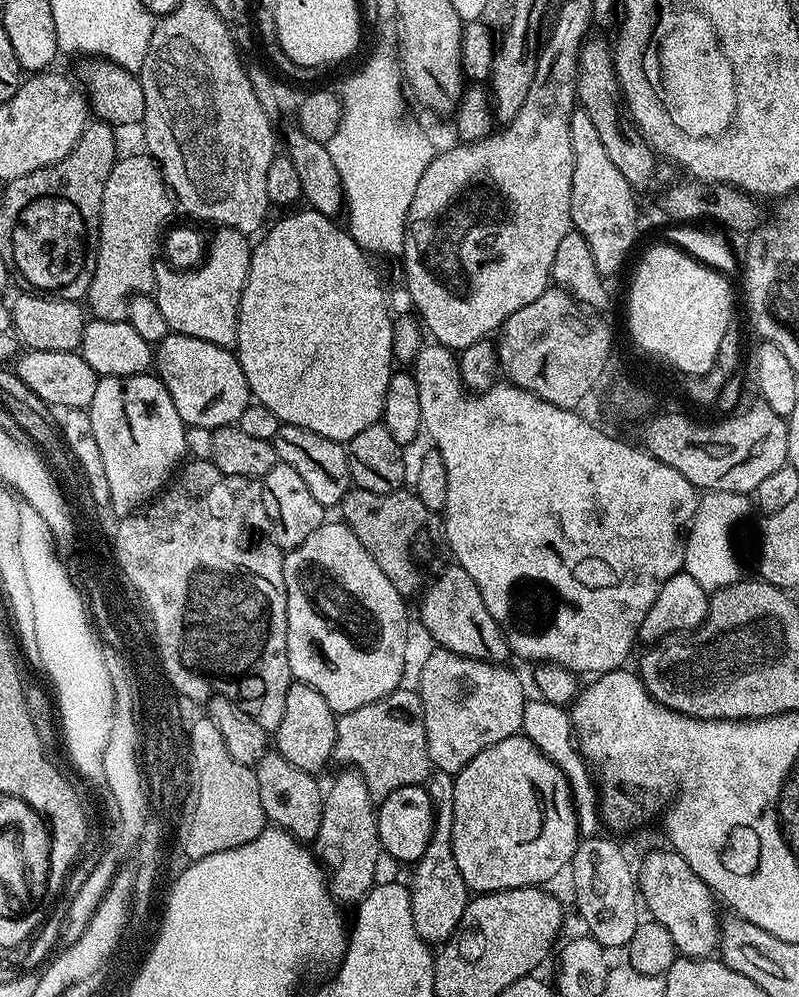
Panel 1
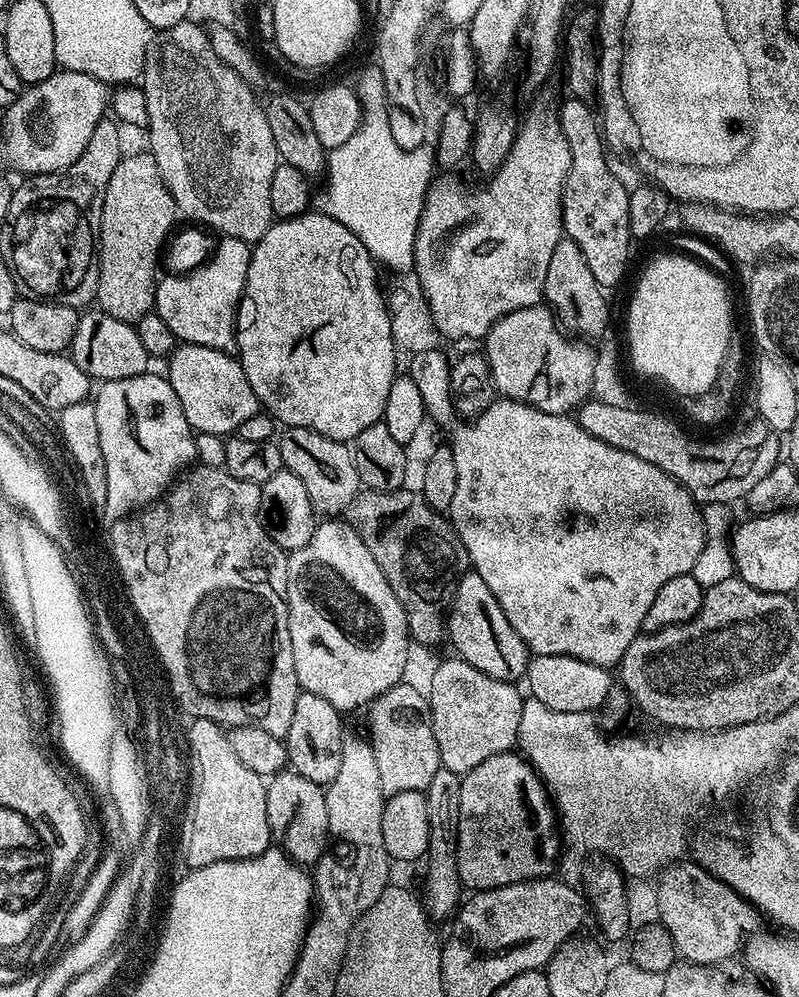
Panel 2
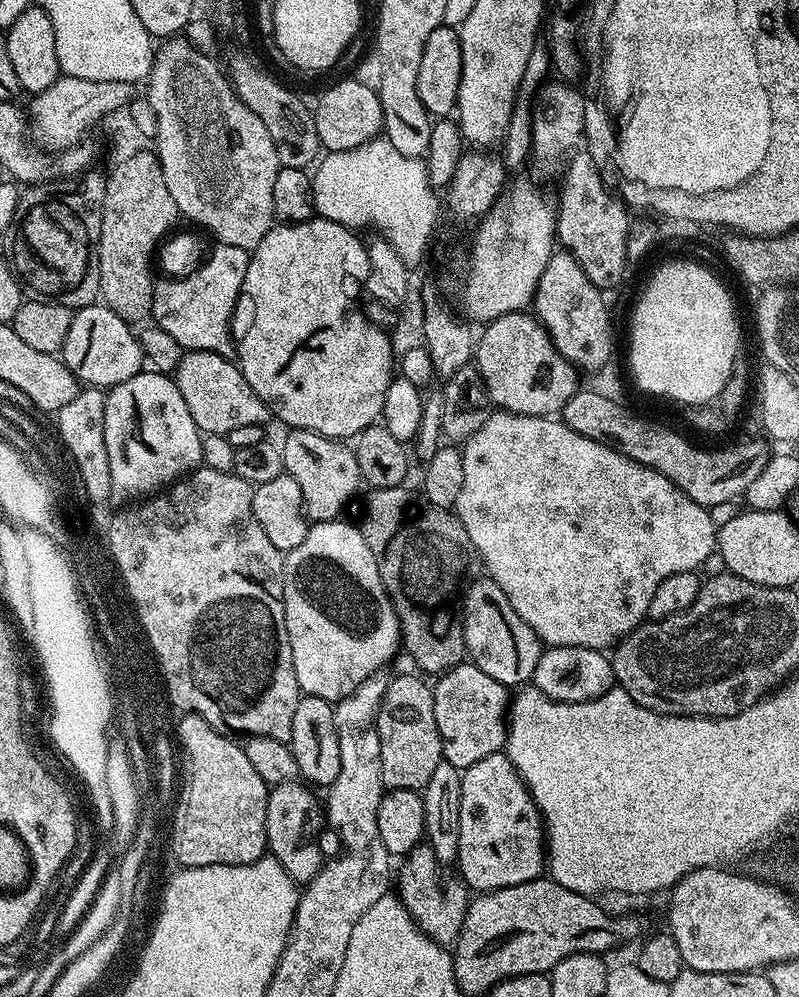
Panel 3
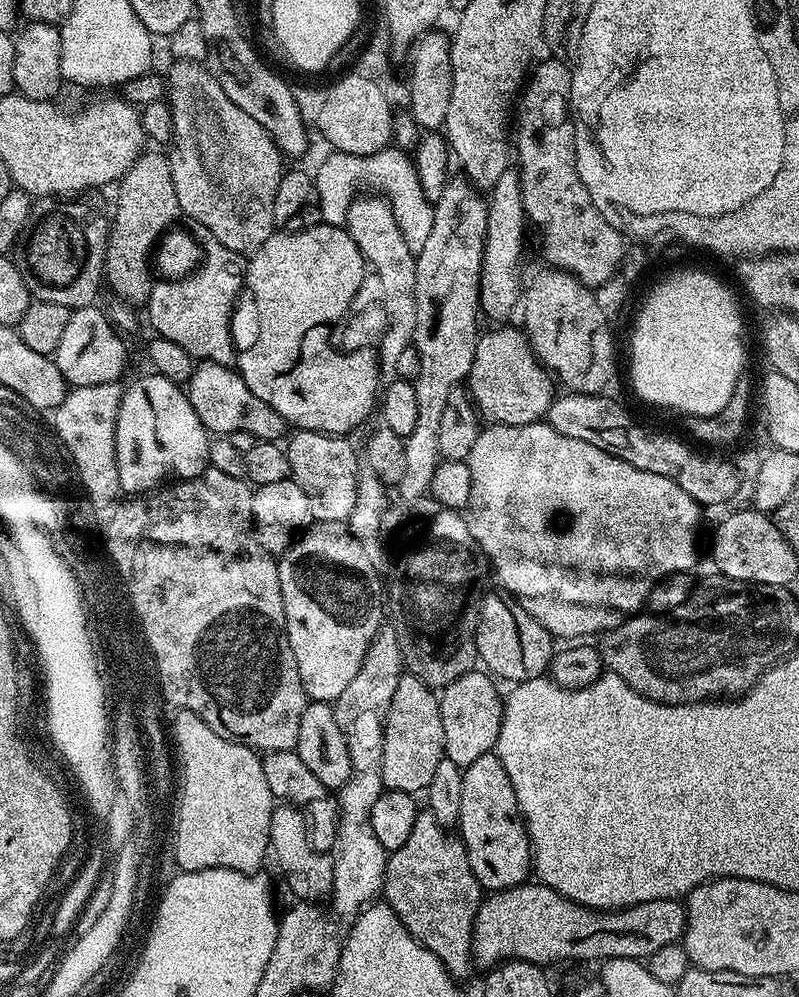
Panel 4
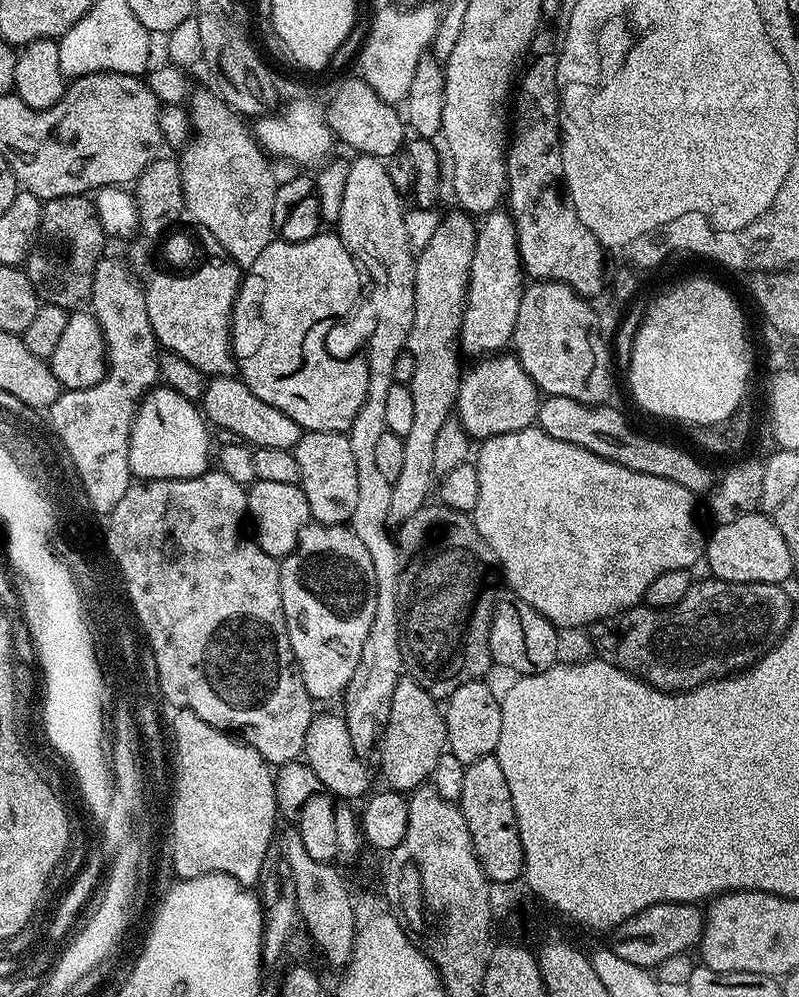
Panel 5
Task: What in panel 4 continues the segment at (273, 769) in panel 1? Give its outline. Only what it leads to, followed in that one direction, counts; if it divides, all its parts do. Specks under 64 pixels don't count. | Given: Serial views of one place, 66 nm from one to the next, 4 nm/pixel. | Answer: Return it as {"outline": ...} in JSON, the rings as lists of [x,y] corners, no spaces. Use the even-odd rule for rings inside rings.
{"outline":[[[281,803],[273,807],[270,818],[270,838],[268,847],[271,859],[276,859],[282,875],[288,879],[288,888],[300,902],[320,902],[332,890],[334,882],[334,859],[329,853],[316,852],[308,840],[308,817],[301,809]]]}

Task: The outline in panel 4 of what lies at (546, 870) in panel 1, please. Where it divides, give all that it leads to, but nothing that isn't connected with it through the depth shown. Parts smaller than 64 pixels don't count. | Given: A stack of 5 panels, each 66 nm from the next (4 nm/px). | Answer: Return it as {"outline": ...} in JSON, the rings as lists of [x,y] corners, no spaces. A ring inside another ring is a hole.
{"outline":[[[490,751],[470,762],[463,774],[458,835],[468,855],[470,870],[474,870],[474,878],[478,878],[481,889],[492,892],[503,892],[505,888],[525,883],[533,871],[532,843],[528,840],[528,827],[520,815],[514,786],[510,786],[502,762],[495,751]]]}

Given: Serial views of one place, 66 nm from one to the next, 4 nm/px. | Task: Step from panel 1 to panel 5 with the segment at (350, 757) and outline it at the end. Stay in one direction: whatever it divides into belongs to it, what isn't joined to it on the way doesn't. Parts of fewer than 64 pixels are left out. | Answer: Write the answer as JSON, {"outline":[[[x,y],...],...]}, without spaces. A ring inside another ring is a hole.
{"outline":[[[402,678],[390,702],[390,714],[382,724],[382,739],[378,745],[380,768],[389,789],[411,793],[431,777],[438,758],[448,743],[444,713],[437,697],[431,696],[417,680]]]}

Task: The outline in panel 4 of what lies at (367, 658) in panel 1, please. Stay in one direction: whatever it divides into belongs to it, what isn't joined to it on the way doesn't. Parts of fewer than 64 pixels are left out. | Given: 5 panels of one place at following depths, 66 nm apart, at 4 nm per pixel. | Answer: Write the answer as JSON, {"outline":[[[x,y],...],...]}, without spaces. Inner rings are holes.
{"outline":[[[313,523],[279,557],[280,585],[284,603],[284,629],[298,662],[298,674],[309,701],[334,702],[362,666],[368,647],[386,620],[386,588],[381,573],[366,558],[366,550],[348,532],[347,523]]]}

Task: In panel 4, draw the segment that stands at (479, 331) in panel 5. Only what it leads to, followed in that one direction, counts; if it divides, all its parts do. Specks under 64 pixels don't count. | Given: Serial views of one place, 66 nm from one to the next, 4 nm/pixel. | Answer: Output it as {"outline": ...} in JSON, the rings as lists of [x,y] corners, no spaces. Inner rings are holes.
{"outline":[[[509,166],[498,178],[498,182],[490,190],[487,197],[488,221],[486,222],[486,238],[484,239],[484,253],[482,254],[482,270],[480,271],[480,311],[488,315],[492,322],[504,322],[512,312],[512,307],[517,307],[522,296],[522,276],[520,280],[520,255],[524,252],[524,228],[526,217],[522,200],[522,186],[515,167]]]}

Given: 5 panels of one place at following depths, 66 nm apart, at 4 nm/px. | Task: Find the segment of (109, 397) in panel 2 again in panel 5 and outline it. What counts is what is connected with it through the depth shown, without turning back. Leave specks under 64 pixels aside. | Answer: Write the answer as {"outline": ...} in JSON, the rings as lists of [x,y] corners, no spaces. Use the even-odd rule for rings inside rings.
{"outline":[[[157,386],[144,394],[130,430],[130,470],[137,481],[198,478],[209,471],[209,425],[201,409],[173,388]]]}

